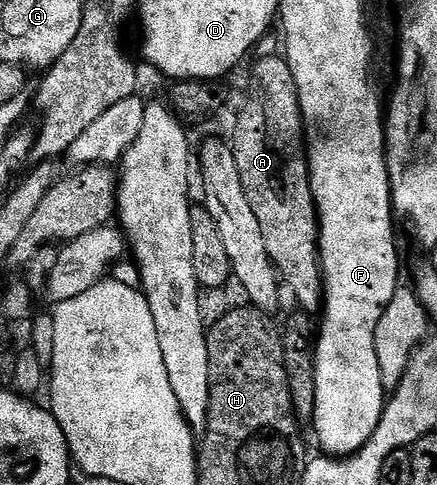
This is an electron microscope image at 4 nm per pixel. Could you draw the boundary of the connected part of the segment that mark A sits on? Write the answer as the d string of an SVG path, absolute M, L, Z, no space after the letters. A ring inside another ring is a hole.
M269 54L261 58L253 66L253 91L241 110L241 119L237 122L237 131L231 137L231 145L235 152L235 164L239 164L239 180L243 180L243 192L247 192L247 204L251 204L251 212L255 212L255 220L259 220L259 228L263 228L263 240L267 244L269 259L277 268L277 273L283 279L284 285L293 293L293 298L298 302L300 309L310 316L317 316L322 313L323 299L325 296L325 279L321 273L321 227L317 220L317 206L313 203L313 189L309 179L309 156L305 145L305 123L301 121L301 105L295 88L295 76L291 76L291 68L284 57Z

